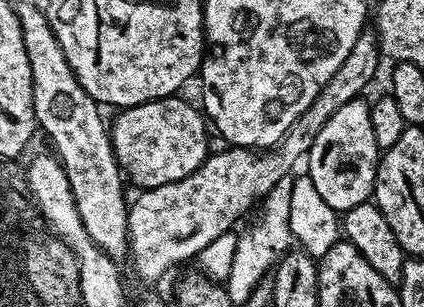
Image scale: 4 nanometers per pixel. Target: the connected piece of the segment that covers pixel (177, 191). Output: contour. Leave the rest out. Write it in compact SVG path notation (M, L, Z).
M365 30L353 42L349 58L337 66L333 78L321 86L317 98L289 126L282 140L273 148L252 150L228 146L223 152L211 152L193 174L165 186L148 188L130 201L127 209L127 247L131 268L151 284L159 280L174 264L182 260L194 261L209 242L222 232L232 231L234 225L250 210L255 200L260 201L285 175L296 171L295 163L302 161L311 151L321 126L345 106L345 102L360 99L371 79L379 72L381 49L379 37L374 31Z

